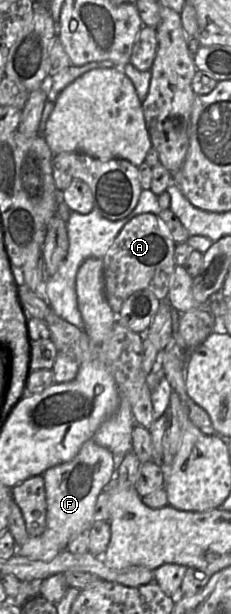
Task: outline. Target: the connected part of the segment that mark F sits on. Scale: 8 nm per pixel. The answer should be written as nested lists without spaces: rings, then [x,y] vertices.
[[[94,439],[86,441],[77,455],[68,462],[47,469],[43,476],[46,494],[46,528],[36,537],[30,537],[16,554],[38,559],[54,557],[67,548],[71,539],[81,533],[87,533],[93,525],[94,508],[99,494],[114,480],[116,462],[113,454],[98,445]]]

